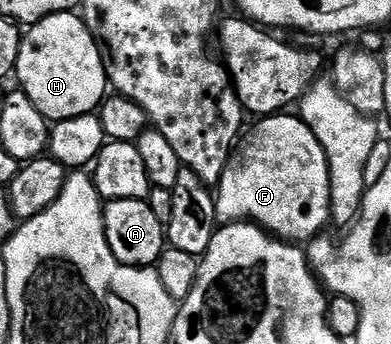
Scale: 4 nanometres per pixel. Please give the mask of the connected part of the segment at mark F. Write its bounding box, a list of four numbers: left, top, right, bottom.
[214,111,331,243]

